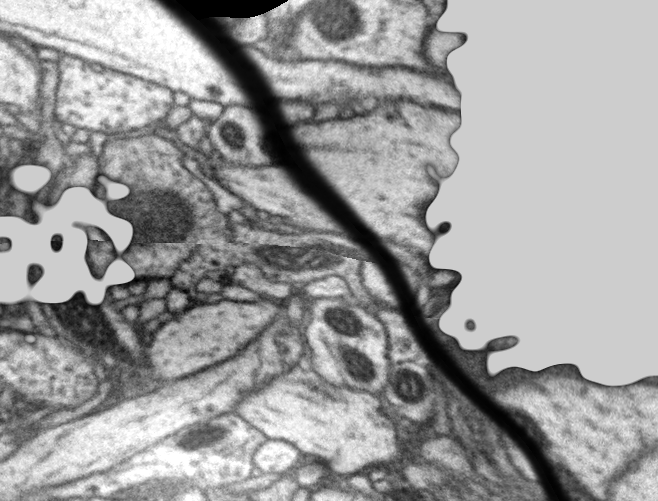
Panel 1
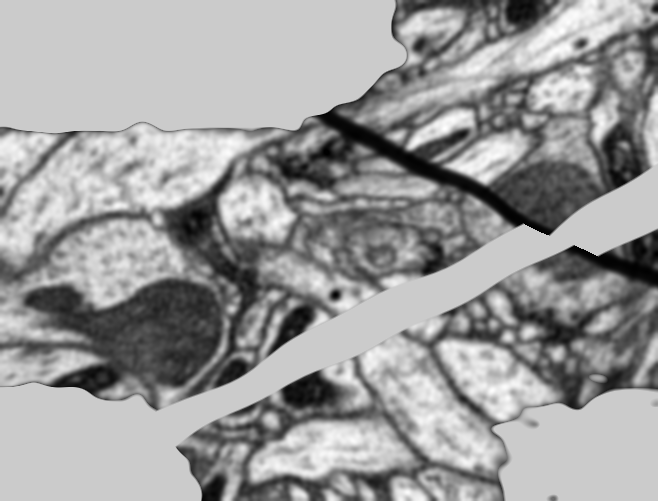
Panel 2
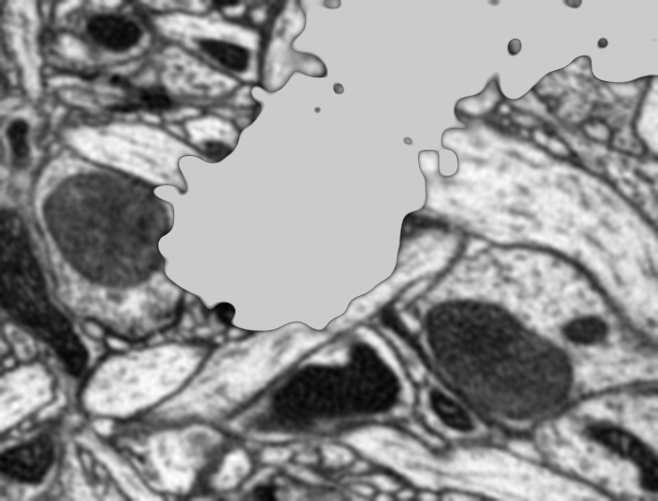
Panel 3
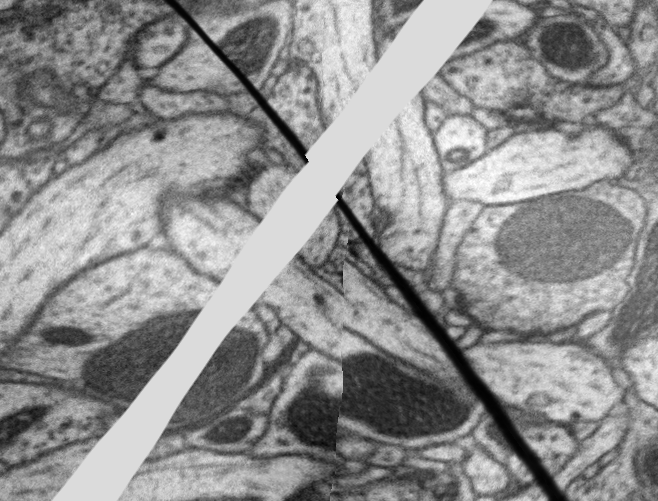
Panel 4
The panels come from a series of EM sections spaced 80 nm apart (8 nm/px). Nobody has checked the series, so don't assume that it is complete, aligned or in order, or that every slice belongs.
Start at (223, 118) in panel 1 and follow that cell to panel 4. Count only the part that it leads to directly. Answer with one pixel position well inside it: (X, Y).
(465, 138)

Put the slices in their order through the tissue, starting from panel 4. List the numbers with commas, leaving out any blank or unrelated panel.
4, 3, 2, 1

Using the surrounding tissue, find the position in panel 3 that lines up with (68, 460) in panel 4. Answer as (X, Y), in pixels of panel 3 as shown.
(595, 498)

